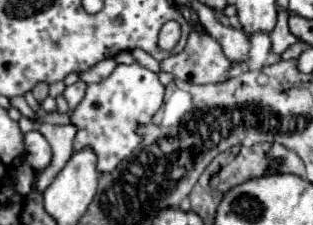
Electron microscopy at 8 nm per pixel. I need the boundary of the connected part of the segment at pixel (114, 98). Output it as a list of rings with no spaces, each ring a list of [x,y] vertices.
[[[138,63],[118,65],[114,73],[100,81],[92,83],[86,89],[86,97],[82,103],[70,113],[72,123],[78,125],[78,133],[74,137],[74,149],[82,149],[82,145],[90,145],[98,153],[98,171],[114,171],[116,165],[126,159],[140,143],[140,135],[136,135],[136,125],[140,113],[148,111],[154,115],[164,97],[164,87],[158,81],[158,75],[144,69]]]

